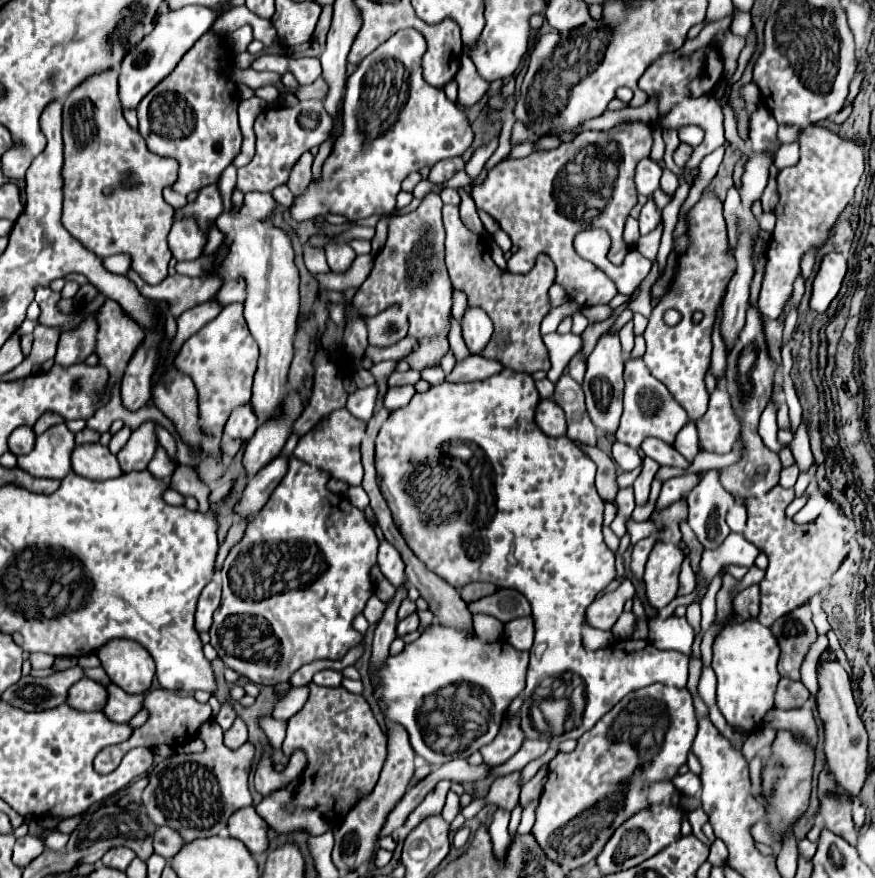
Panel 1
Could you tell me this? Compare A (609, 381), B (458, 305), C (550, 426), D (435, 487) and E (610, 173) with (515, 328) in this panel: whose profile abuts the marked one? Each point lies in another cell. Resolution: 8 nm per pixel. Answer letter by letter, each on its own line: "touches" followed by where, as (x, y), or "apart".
A: apart
B: touches (464, 293)
C: apart
D: touches (517, 372)
E: touches (534, 265)

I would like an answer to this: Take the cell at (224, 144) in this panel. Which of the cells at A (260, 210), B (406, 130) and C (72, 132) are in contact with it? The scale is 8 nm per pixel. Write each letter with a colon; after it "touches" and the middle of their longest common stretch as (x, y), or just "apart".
A: apart
B: apart
C: touches (160, 155)

